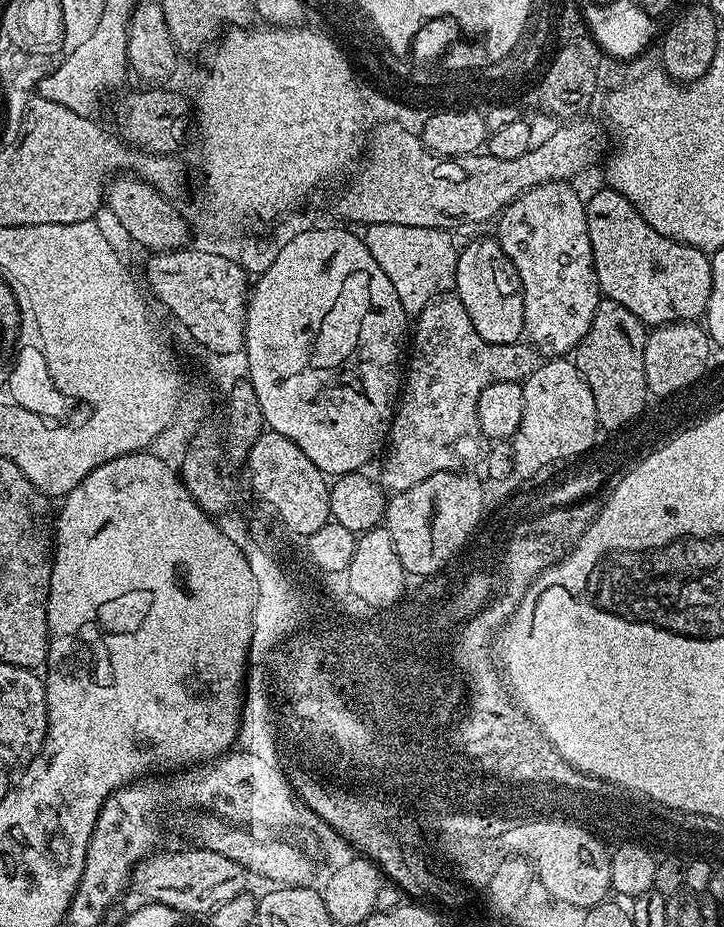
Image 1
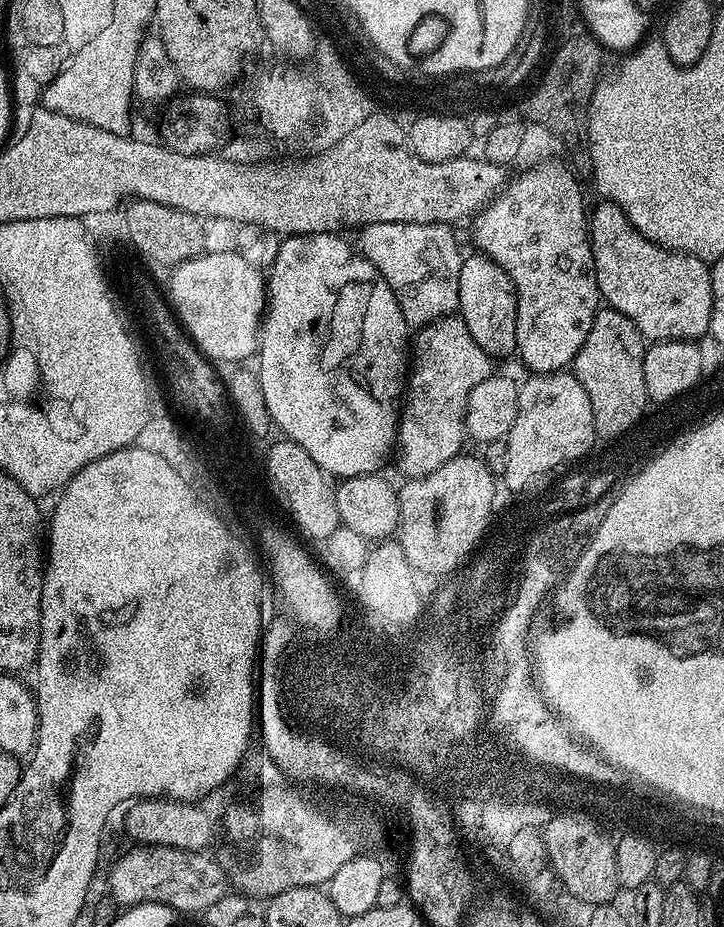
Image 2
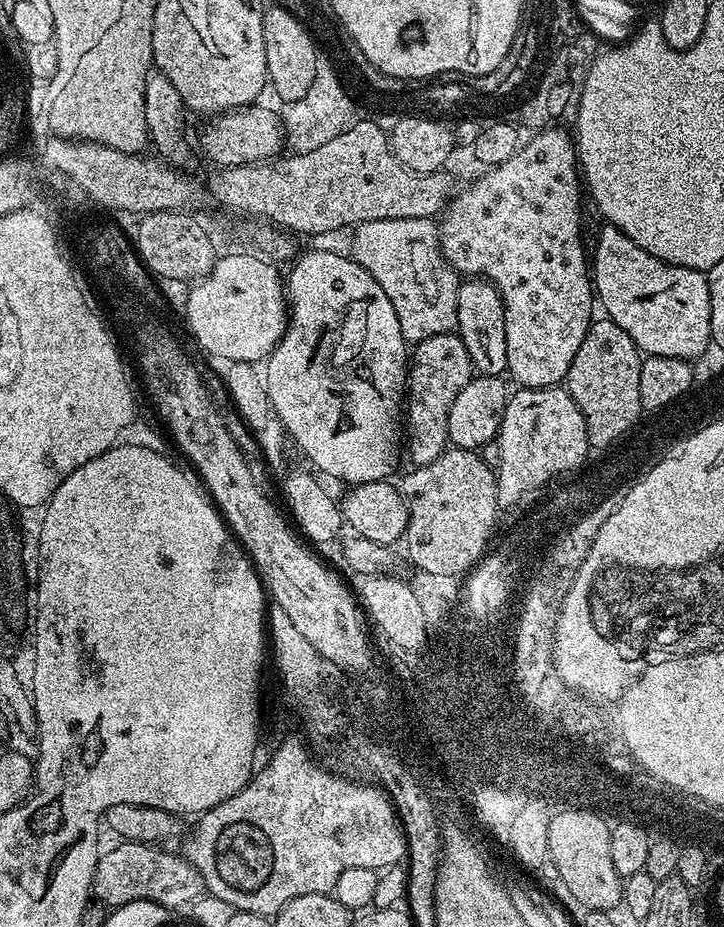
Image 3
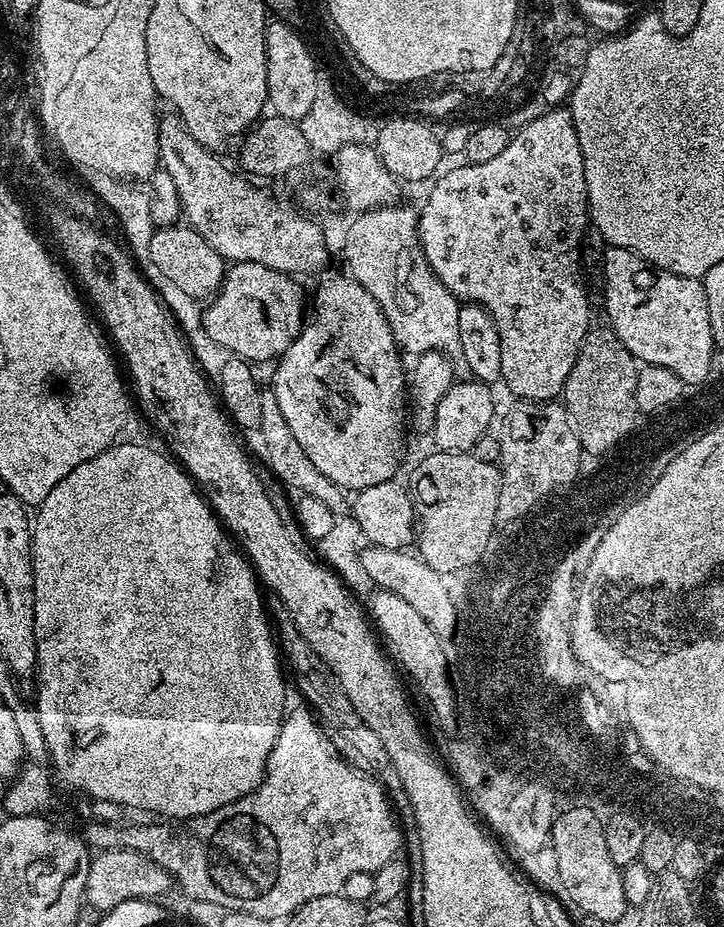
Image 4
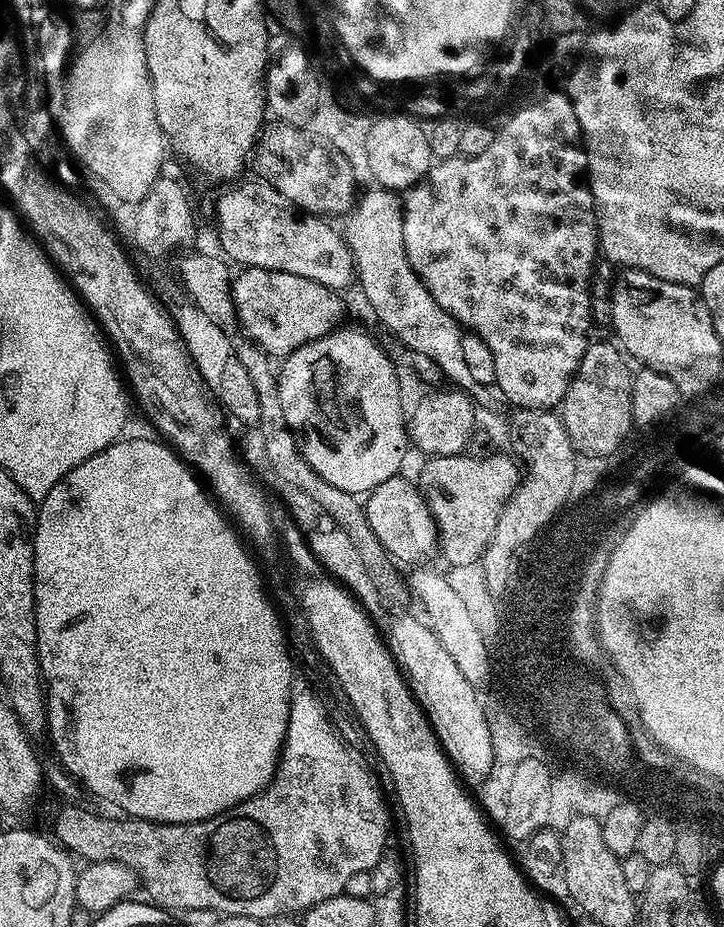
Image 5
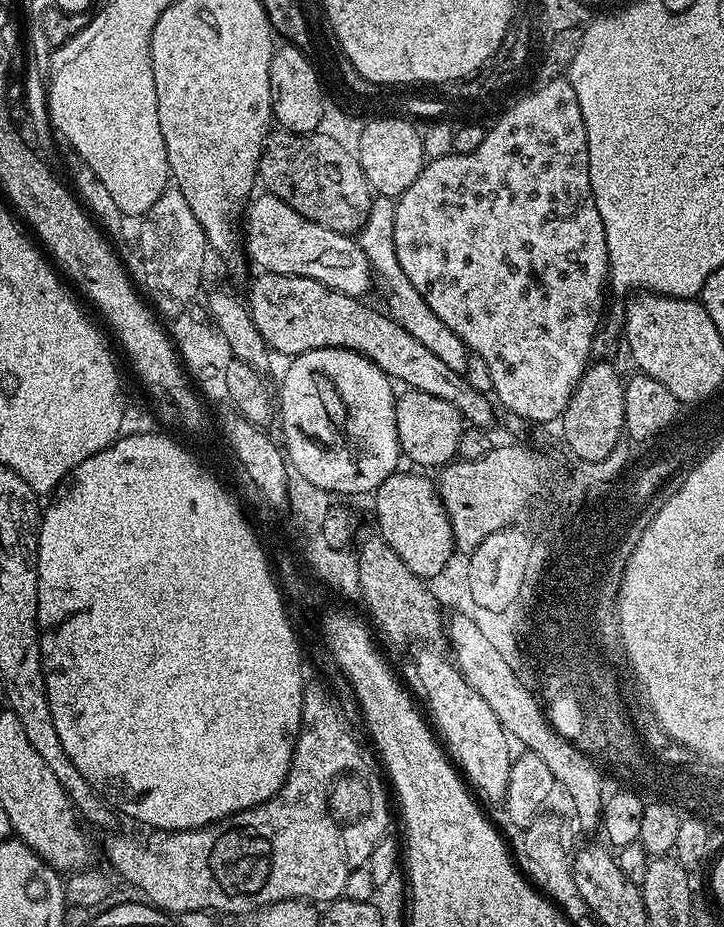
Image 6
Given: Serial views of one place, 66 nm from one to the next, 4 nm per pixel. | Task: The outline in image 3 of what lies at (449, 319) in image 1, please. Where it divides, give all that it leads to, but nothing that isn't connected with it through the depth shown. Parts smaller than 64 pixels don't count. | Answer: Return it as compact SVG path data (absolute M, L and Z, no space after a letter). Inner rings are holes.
M455 331L435 334L411 349L408 376L413 381L413 429L406 433L406 452L412 455L413 465L434 462L449 447L450 406L473 375L470 354Z

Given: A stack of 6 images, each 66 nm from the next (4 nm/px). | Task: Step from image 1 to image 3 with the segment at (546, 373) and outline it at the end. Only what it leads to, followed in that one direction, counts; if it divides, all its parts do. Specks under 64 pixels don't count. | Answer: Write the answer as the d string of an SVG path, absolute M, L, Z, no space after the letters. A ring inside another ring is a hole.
M567 387L521 388L509 395L504 420L496 436L504 451L500 476L500 498L516 499L524 488L547 480L563 468L573 469L584 455L584 424L575 405L567 398Z

